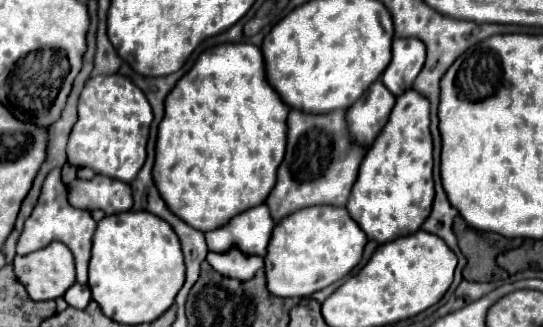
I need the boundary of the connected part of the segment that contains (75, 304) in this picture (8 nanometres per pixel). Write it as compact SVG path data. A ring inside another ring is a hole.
M74 284L66 290L64 294L64 300L68 302L68 306L72 308L86 308L88 302L90 302L90 288L86 284Z

